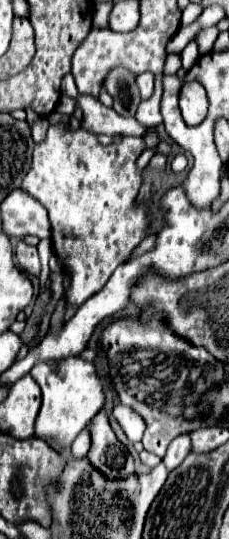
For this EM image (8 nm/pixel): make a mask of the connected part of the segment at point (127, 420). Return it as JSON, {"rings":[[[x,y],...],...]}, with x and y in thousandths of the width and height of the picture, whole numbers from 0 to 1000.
{"rings":[[[511,751],[493,759],[493,774],[511,777],[511,785],[528,788],[528,796],[546,800],[546,807],[572,822],[616,818],[624,800],[633,800],[633,785],[624,785],[616,770],[598,770],[572,755]]]}

